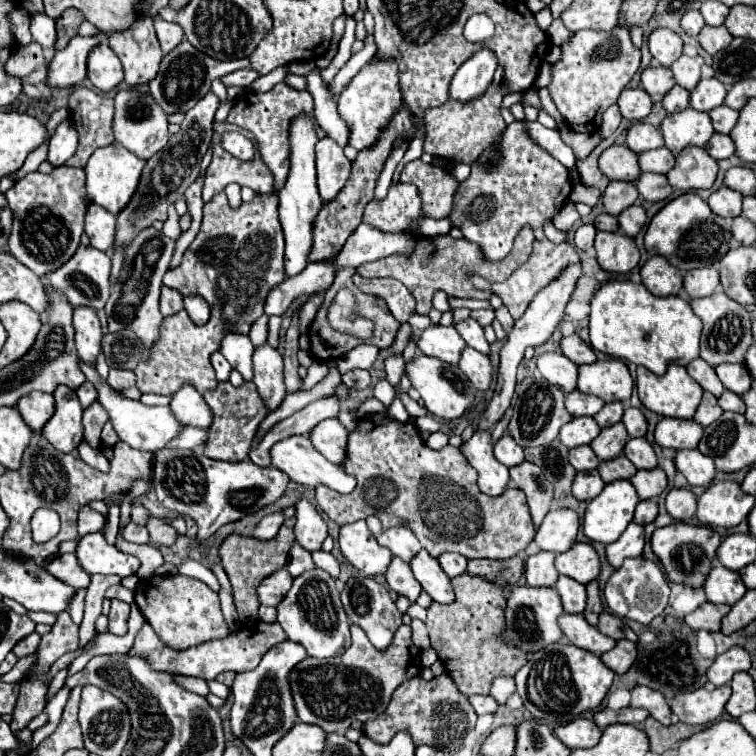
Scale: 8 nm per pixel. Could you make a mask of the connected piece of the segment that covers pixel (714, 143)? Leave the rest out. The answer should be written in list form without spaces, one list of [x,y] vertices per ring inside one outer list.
[[[714,133],[710,137],[710,141],[704,147],[716,161],[720,159],[728,159],[730,155],[734,155],[734,141],[730,139],[730,135],[722,135],[722,133]]]

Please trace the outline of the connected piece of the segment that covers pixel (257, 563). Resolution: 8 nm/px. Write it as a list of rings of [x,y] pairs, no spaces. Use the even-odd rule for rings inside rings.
[[[286,519],[278,531],[278,535],[274,539],[268,539],[268,541],[262,541],[262,539],[254,539],[254,537],[244,537],[244,535],[238,535],[238,533],[232,533],[230,537],[226,537],[218,549],[218,555],[220,555],[220,561],[222,561],[222,567],[232,583],[232,594],[234,605],[236,605],[236,611],[238,611],[238,617],[240,621],[246,621],[246,619],[256,619],[258,617],[258,599],[256,599],[256,587],[258,583],[272,575],[274,571],[282,569],[288,561],[288,551],[294,543],[294,527],[296,519]]]

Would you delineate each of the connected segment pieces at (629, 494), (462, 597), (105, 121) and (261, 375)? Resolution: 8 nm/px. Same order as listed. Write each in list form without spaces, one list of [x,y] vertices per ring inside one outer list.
[[[618,479],[606,485],[586,507],[582,523],[586,537],[604,545],[614,543],[632,521],[636,503],[638,495],[630,481]]]
[[[462,573],[458,577],[452,579],[452,587],[456,593],[454,603],[450,605],[442,605],[442,603],[434,603],[426,609],[428,617],[426,617],[426,627],[430,633],[430,641],[432,647],[438,653],[438,659],[444,663],[446,673],[454,679],[456,687],[466,695],[488,695],[490,687],[492,687],[492,679],[494,677],[514,677],[516,671],[526,665],[528,655],[526,651],[518,651],[518,647],[514,647],[514,643],[504,641],[502,635],[506,631],[506,623],[504,623],[504,609],[506,609],[506,599],[504,599],[504,587],[498,587],[496,583],[490,583],[478,575],[470,575],[470,573]]]
[[[86,87],[74,89],[74,93],[70,95],[70,117],[78,127],[80,143],[78,151],[66,161],[66,165],[84,167],[98,147],[114,143],[112,115],[114,115],[112,97]]]
[[[264,343],[254,349],[254,383],[258,387],[258,393],[266,401],[268,409],[276,409],[284,395],[284,379],[282,379],[282,355],[270,345]]]

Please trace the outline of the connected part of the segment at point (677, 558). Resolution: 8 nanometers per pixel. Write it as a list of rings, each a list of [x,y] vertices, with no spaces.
[[[672,523],[666,527],[660,527],[652,535],[652,551],[660,559],[666,577],[670,583],[690,585],[692,589],[700,589],[706,581],[706,575],[712,569],[712,561],[716,557],[716,549],[722,543],[720,535],[710,527],[696,527],[688,523]]]

